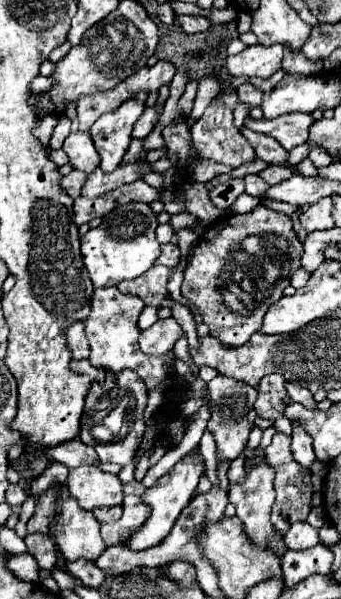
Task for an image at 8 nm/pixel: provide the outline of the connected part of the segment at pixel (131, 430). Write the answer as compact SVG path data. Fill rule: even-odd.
M118 372L106 374L106 380L102 384L92 384L86 400L84 400L84 412L80 418L80 440L84 444L92 444L100 462L114 462L120 466L126 466L140 440L144 434L144 418L142 412L146 408L148 402L148 394L146 394L146 386L142 386L142 380L138 378L136 372ZM114 410L122 410L122 424L120 428L108 428L106 426L106 416L110 416Z

